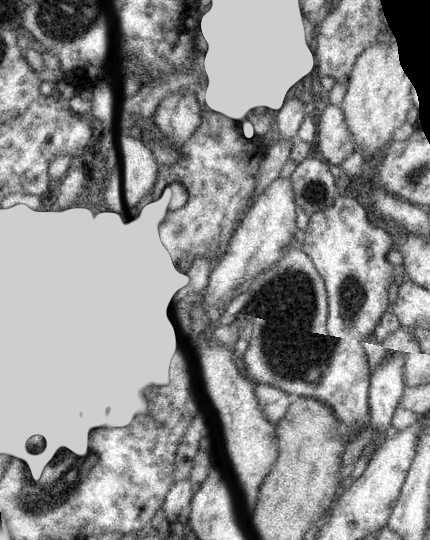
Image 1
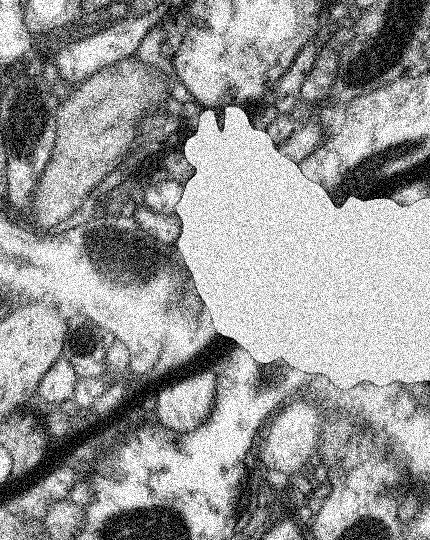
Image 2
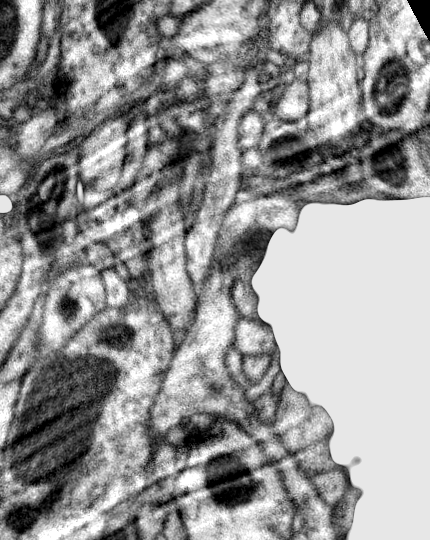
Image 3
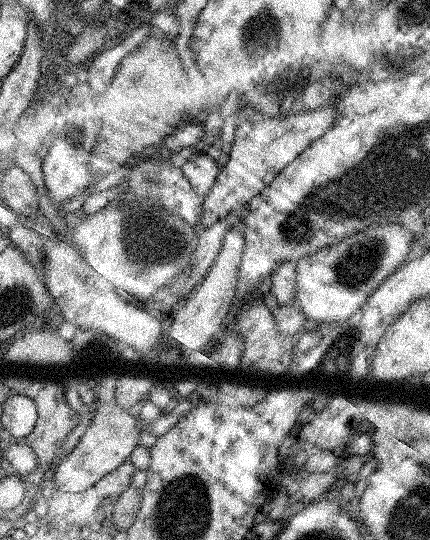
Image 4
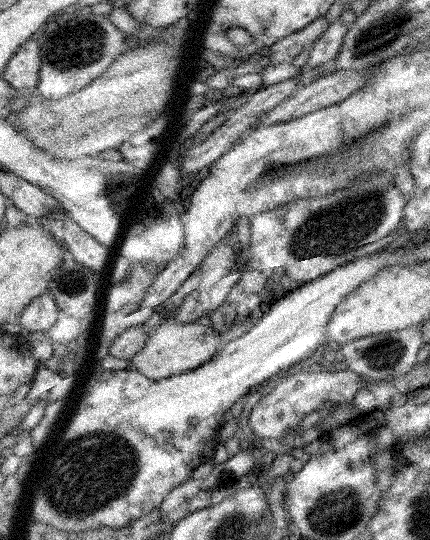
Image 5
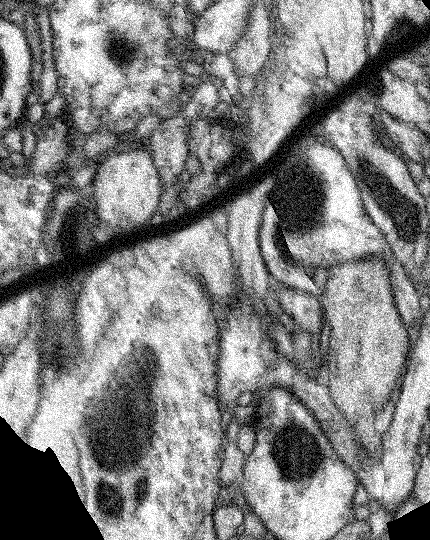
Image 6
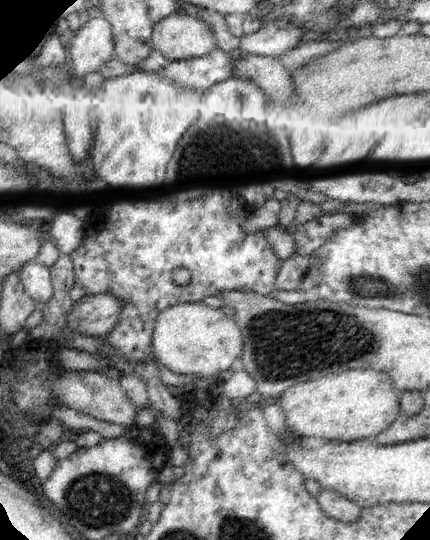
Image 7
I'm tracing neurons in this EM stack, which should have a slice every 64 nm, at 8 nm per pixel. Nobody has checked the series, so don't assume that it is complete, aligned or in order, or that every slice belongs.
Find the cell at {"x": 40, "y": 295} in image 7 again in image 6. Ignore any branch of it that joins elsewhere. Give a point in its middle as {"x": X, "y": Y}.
{"x": 219, "y": 26}

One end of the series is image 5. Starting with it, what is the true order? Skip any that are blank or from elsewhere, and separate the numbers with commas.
5, 2, 4, 3, 6, 1, 7

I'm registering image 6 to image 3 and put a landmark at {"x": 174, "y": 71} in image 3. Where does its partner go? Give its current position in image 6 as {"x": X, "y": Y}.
{"x": 209, "y": 93}

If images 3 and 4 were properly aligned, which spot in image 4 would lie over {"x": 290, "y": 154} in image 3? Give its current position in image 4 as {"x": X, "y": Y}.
{"x": 92, "y": 351}

